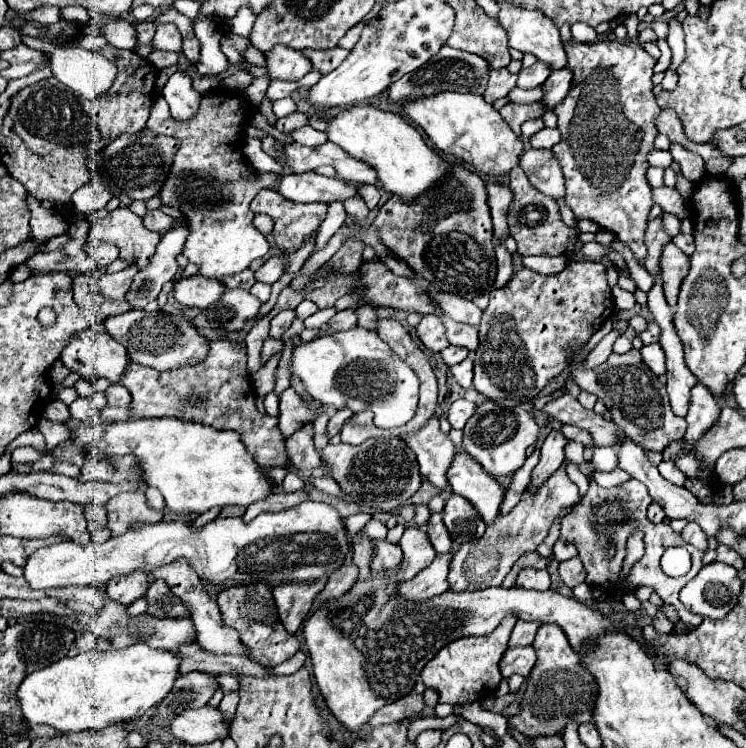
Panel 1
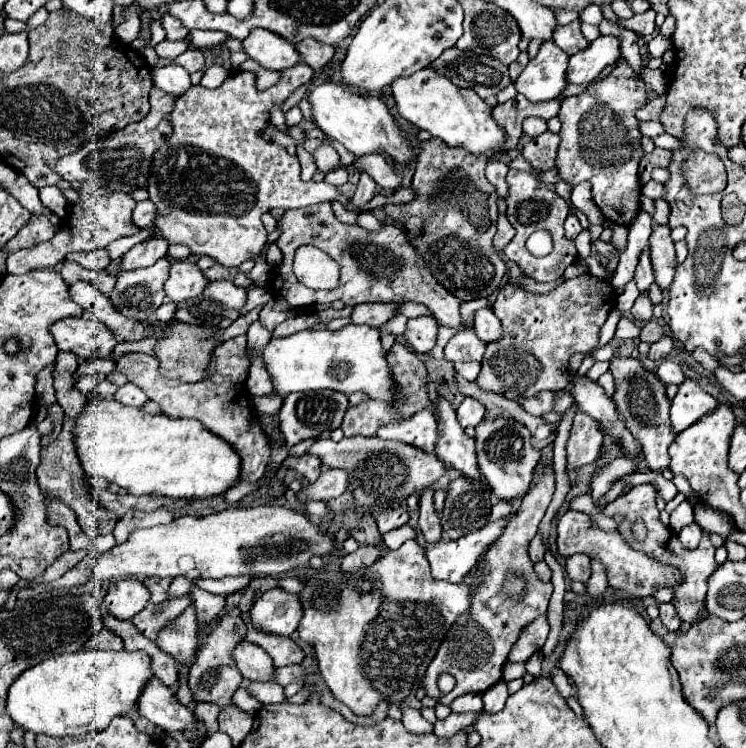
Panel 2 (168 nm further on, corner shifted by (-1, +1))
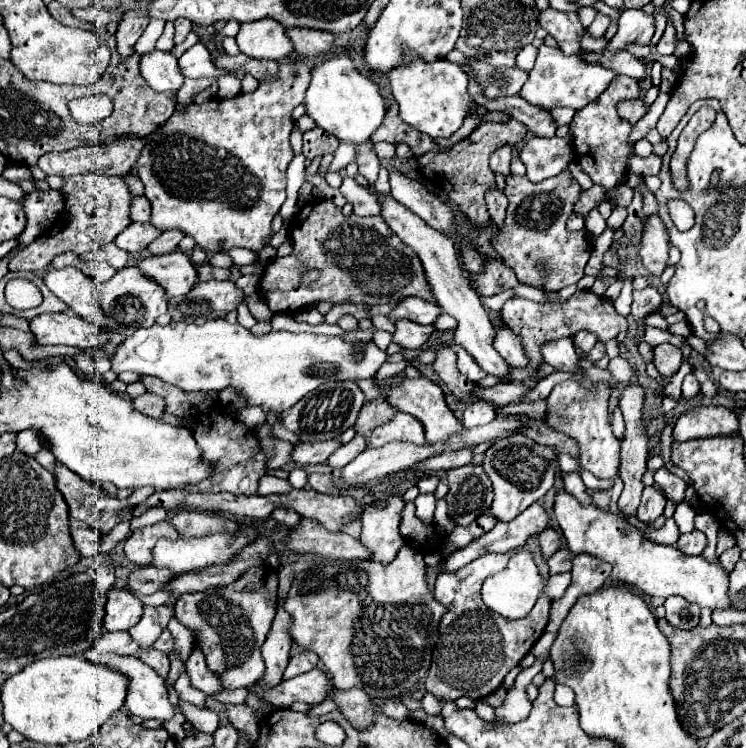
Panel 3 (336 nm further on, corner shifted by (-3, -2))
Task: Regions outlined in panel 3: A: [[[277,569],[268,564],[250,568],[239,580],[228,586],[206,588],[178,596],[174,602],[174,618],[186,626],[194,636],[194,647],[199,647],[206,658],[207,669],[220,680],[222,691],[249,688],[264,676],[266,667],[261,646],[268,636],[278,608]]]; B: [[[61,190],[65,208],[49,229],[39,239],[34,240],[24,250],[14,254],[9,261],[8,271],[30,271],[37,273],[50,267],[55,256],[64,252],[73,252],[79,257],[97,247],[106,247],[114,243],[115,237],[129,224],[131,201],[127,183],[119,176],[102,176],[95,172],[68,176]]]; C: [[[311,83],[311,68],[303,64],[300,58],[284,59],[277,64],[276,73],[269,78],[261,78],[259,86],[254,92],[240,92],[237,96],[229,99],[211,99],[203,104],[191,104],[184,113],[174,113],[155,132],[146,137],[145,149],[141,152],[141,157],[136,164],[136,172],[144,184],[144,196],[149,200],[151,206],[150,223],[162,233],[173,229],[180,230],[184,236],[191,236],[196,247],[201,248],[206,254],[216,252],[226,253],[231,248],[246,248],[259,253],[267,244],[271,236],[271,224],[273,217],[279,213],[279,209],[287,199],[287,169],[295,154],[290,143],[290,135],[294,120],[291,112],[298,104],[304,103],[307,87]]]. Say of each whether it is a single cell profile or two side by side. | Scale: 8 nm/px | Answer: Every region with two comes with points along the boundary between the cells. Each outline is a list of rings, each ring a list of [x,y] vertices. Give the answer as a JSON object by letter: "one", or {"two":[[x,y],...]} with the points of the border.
{"A":"one","B":"one","C":"one"}

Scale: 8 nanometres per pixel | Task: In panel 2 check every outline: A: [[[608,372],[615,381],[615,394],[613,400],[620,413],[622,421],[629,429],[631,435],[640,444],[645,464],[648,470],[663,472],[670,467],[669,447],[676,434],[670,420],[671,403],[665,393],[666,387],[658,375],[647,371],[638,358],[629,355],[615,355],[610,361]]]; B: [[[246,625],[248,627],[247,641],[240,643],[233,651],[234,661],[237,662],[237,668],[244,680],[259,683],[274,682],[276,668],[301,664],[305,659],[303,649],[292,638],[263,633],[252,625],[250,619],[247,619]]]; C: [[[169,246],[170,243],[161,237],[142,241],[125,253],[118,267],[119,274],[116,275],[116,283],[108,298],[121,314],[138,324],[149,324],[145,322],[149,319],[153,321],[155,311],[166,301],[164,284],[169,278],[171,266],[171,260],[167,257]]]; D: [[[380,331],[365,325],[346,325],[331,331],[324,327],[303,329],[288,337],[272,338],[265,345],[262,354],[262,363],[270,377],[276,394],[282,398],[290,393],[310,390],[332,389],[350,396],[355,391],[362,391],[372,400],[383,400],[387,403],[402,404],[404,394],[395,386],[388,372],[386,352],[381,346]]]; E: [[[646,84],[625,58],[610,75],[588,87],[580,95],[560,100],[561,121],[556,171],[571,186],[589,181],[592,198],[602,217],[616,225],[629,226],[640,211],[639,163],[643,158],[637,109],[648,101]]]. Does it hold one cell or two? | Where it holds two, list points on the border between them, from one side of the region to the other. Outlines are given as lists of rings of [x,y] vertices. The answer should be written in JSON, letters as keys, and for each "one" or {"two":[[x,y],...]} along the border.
{"A":"one","B":{"two":[[247,641],[260,646],[268,654],[275,668]]},"C":{"two":[[166,256],[159,258],[149,266],[119,273]]},"D":"one","E":"one"}

